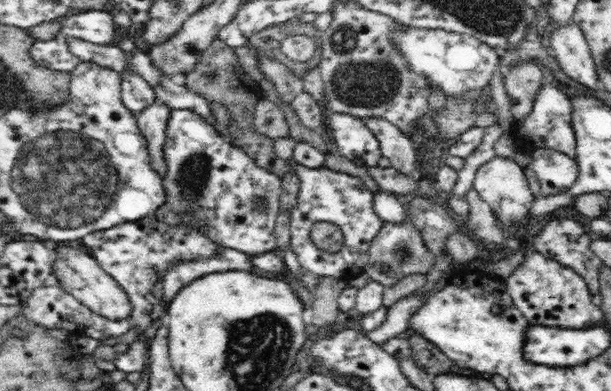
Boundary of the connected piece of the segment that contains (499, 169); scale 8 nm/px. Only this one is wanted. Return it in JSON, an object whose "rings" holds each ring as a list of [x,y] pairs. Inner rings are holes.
{"rings":[[[493,157],[477,169],[473,188],[479,193],[482,200],[492,208],[505,230],[522,232],[529,220],[528,213],[530,213],[530,207],[536,197],[529,187],[529,181],[520,164],[517,164],[512,158]]]}

